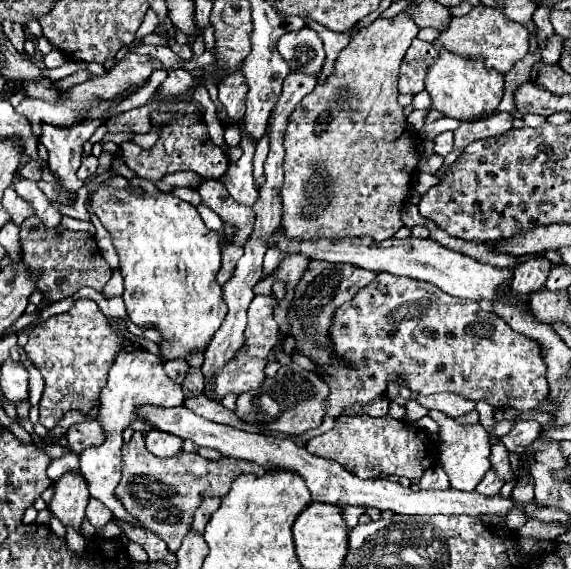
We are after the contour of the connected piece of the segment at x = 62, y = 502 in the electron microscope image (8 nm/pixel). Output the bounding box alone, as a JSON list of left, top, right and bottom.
[50,472,88,528]

